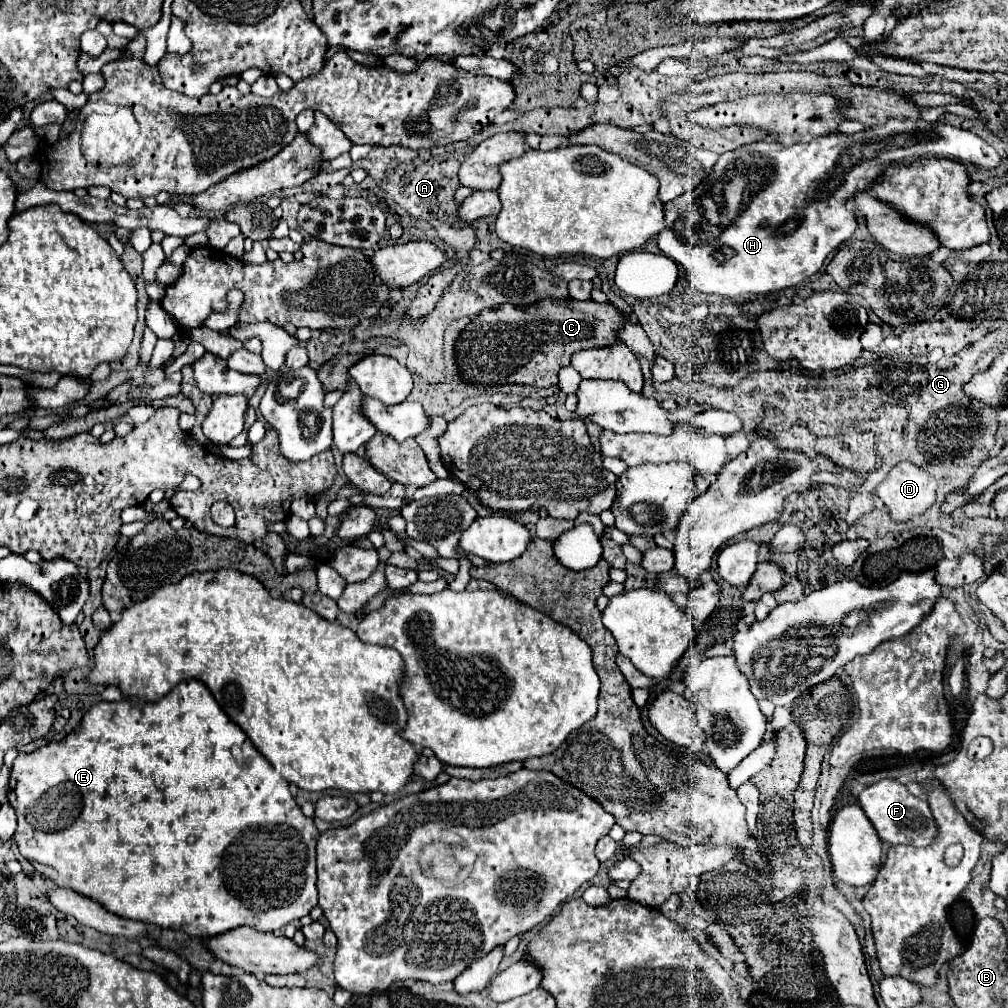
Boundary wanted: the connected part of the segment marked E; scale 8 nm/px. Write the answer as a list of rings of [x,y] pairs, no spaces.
[[[186,679],[178,683],[158,701],[132,703],[130,699],[122,699],[114,703],[100,701],[92,705],[84,715],[80,731],[72,731],[58,743],[48,743],[16,757],[10,773],[8,801],[18,815],[14,841],[18,843],[22,857],[26,857],[38,873],[52,879],[58,887],[68,887],[80,895],[86,895],[110,913],[126,919],[148,921],[166,929],[180,929],[192,937],[214,937],[242,925],[254,927],[258,931],[278,931],[288,923],[308,915],[318,903],[316,841],[320,833],[314,821],[304,817],[296,805],[290,793],[290,783],[282,779],[274,767],[266,763],[266,759],[262,759],[262,753],[256,751],[248,735],[228,719],[228,715],[212,697],[210,689],[198,679]]]

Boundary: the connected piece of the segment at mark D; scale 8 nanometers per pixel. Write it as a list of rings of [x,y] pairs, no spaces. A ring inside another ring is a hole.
[[[910,461],[898,463],[876,487],[894,521],[908,521],[936,501],[936,479]]]

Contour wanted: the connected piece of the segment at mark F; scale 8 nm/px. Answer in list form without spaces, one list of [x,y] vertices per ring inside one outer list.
[[[882,779],[882,781],[866,787],[858,795],[858,801],[860,801],[862,811],[872,821],[872,825],[878,831],[882,841],[888,841],[892,845],[910,843],[914,847],[924,847],[926,843],[934,841],[936,827],[934,827],[934,817],[930,813],[928,803],[924,799],[918,799],[916,795],[912,795],[896,779]]]

